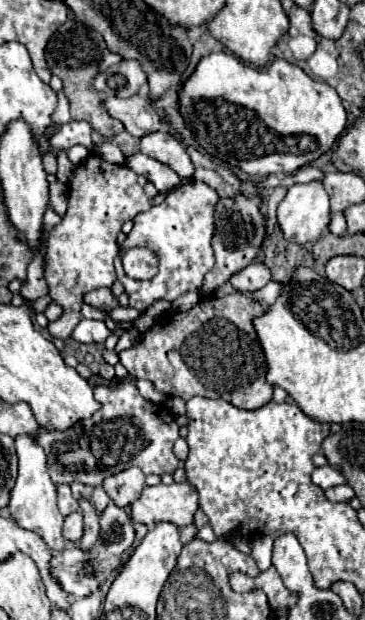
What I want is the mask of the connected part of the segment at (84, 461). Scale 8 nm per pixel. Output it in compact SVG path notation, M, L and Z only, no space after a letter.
M117 381L115 385L103 385L103 387L95 387L95 399L101 403L101 409L91 415L89 419L83 419L83 423L75 423L75 427L69 427L67 431L47 431L47 429L39 429L35 441L45 449L47 455L47 473L51 475L51 481L55 485L59 483L73 483L79 481L83 485L101 485L105 477L115 475L131 465L143 469L145 475L163 475L163 473L173 473L177 469L179 459L173 453L173 443L179 437L179 425L175 423L173 415L169 413L169 409L165 409L163 405L155 405L147 399L143 399L137 393L137 387L133 381Z

